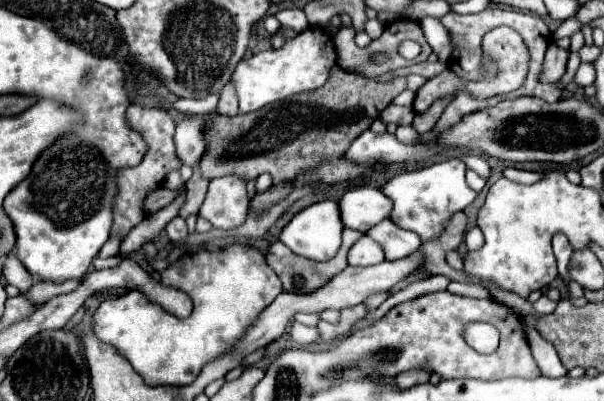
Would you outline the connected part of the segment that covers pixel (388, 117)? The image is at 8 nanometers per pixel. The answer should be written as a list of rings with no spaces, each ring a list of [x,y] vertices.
[[[389,105],[383,113],[381,113],[381,119],[385,123],[397,123],[397,125],[405,125],[405,123],[411,123],[415,117],[415,111],[411,105]]]

